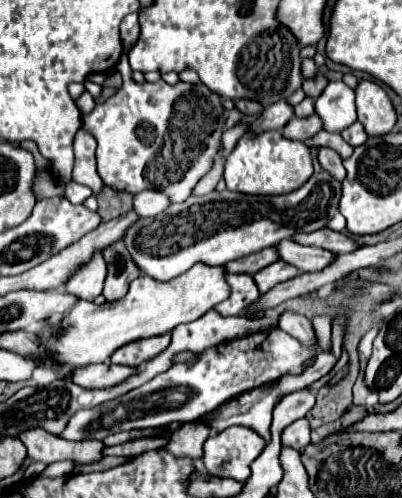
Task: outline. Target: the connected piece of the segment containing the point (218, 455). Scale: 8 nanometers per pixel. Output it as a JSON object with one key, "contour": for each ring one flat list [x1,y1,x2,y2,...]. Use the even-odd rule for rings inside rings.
{"contour":[[245,426,225,428,207,438,203,450,203,464,211,476,235,478,245,482,251,474,251,462,265,448,265,440]]}

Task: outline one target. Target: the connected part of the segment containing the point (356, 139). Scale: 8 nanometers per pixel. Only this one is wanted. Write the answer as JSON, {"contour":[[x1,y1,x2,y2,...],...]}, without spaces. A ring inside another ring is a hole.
{"contour":[[359,122,351,124,351,128,345,128,345,130,341,132,341,136,343,136,343,140,347,140,351,146,359,146,359,144,363,144,363,142,367,140,367,132,363,132,363,124,359,124]]}

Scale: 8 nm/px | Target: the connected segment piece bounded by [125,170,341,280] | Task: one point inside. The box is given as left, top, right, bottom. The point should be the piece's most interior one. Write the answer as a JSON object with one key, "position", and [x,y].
{"position":[216,228]}

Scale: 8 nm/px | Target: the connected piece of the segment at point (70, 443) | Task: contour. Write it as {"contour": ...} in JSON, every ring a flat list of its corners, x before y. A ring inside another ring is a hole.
{"contour":[[31,428,19,436,33,462,51,464,57,460,71,460,73,464,91,464,103,458,105,444,99,440,63,440,57,434]]}

